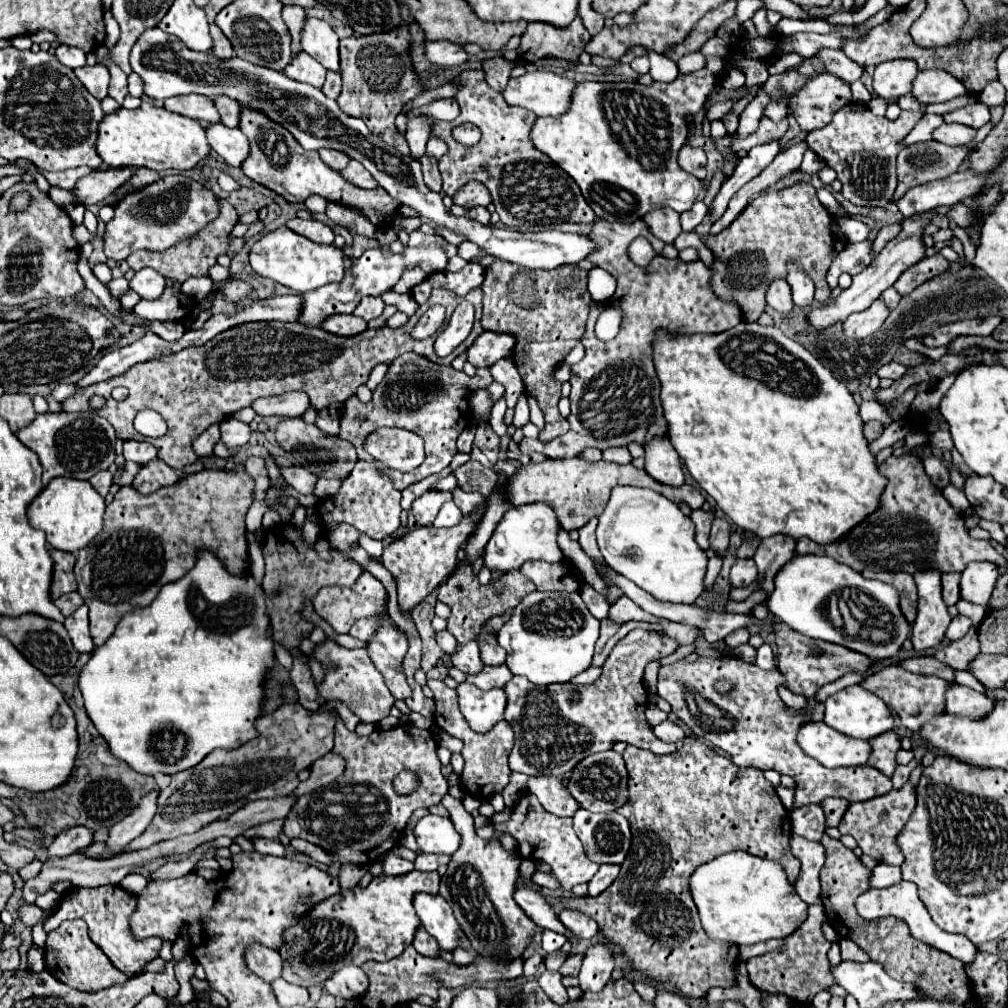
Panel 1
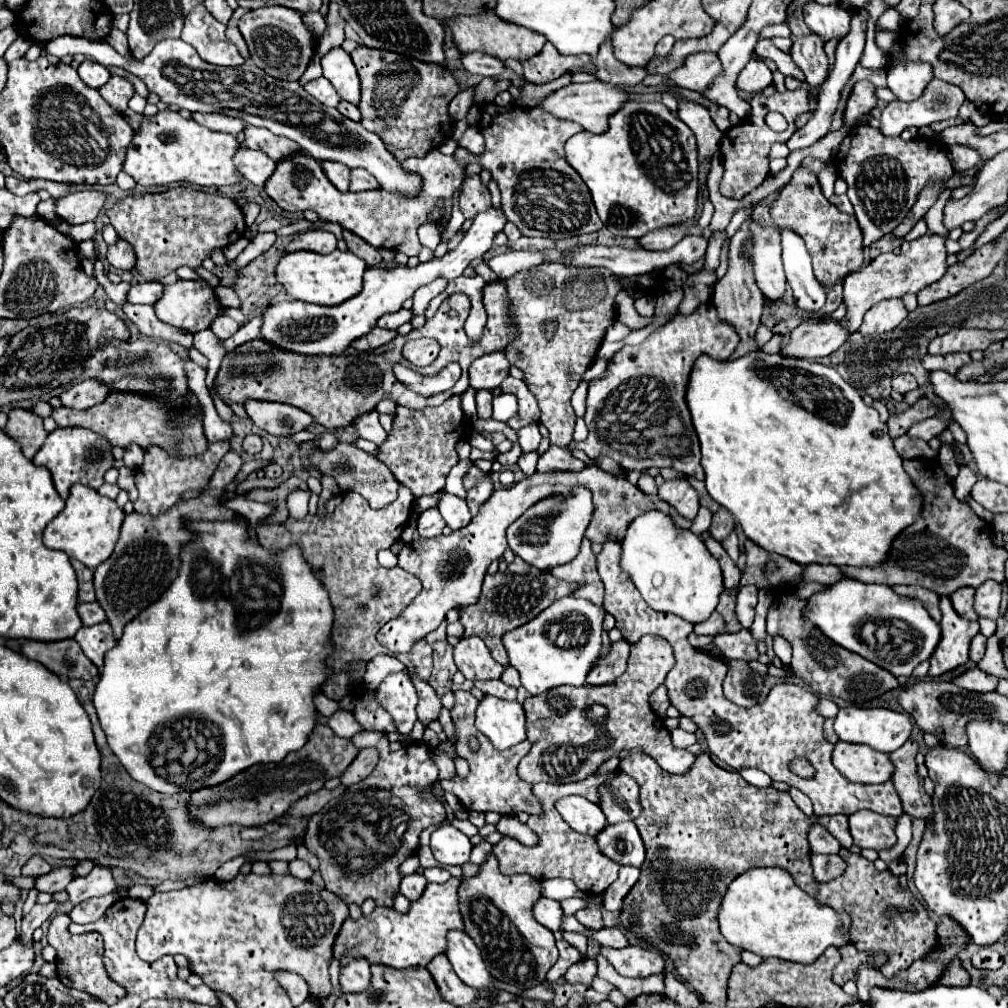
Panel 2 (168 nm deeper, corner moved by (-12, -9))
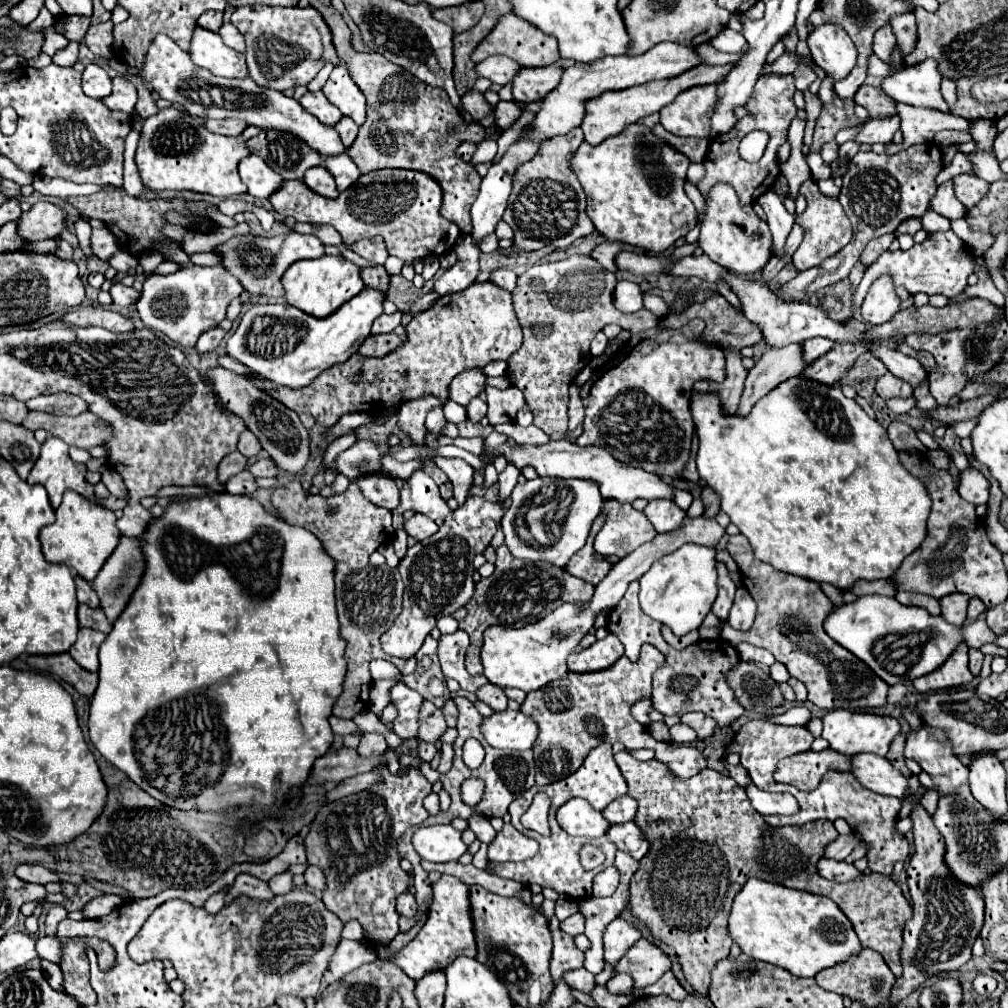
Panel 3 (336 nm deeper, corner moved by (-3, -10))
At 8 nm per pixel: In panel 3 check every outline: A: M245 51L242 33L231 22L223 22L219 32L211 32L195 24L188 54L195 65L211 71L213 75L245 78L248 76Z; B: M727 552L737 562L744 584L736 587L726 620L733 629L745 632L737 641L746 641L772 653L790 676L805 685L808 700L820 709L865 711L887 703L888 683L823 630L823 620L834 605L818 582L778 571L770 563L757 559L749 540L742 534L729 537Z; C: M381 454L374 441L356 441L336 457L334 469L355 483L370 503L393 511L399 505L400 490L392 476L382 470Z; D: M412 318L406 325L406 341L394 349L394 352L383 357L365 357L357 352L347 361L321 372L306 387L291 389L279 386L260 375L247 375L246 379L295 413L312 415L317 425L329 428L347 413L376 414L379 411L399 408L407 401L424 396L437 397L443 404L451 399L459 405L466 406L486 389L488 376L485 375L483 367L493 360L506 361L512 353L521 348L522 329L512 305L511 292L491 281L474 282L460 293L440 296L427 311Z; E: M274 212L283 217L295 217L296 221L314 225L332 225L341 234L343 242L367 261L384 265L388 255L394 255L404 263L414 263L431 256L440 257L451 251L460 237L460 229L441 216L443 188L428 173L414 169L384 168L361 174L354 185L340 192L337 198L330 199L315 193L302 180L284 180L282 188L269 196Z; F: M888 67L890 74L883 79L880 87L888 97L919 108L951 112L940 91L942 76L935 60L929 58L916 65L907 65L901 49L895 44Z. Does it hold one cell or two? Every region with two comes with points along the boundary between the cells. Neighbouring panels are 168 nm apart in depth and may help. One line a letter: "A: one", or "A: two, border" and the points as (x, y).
A: two, border (219, 32), (218, 34), (229, 46), (243, 53)
B: two, border (744, 586), (756, 606), (753, 622), (744, 631)
C: two, border (382, 471), (367, 472), (364, 475), (355, 477), (351, 481)
D: two, border (482, 368), (471, 367), (460, 372), (448, 385), (447, 391), (450, 398)
E: two, border (347, 245), (355, 243), (361, 238), (371, 238), (378, 235), (383, 240), (388, 254)
F: one

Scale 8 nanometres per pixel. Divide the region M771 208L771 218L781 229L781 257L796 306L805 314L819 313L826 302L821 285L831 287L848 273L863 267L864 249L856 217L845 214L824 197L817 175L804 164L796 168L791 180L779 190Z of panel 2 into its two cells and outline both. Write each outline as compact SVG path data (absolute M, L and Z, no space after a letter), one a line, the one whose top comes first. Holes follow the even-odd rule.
M804 164L798 166L791 180L779 191L771 208L771 218L779 229L792 229L803 238L811 256L814 276L821 285L831 287L848 273L863 267L863 237L856 217L845 214L824 197L815 172Z
M781 228L781 257L796 306L805 314L819 313L826 302L826 293L814 276L810 253L803 238L789 228Z

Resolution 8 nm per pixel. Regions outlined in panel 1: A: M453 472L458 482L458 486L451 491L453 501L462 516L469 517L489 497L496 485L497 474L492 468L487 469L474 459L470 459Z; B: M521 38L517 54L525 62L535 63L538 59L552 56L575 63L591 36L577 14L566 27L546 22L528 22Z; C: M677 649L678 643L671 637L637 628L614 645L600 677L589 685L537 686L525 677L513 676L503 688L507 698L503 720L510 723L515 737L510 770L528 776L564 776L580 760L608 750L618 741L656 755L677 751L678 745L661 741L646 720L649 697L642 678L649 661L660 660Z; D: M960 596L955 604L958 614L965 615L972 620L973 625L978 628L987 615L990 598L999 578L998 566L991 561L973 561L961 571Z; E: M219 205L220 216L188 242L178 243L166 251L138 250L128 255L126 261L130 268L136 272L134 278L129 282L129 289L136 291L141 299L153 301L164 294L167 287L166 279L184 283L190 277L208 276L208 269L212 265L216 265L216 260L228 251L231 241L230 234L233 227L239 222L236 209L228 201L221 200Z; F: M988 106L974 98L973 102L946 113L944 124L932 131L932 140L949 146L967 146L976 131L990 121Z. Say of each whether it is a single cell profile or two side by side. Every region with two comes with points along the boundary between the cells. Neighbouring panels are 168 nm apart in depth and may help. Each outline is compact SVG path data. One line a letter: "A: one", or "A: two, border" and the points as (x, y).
A: two, border (458, 486), (466, 491), (480, 492), (486, 498)
B: one
C: one
D: two, border (961, 598), (974, 602), (986, 607)
E: two, border (136, 272), (140, 268), (150, 266), (165, 279)
F: two, border (944, 122), (966, 124), (976, 130)

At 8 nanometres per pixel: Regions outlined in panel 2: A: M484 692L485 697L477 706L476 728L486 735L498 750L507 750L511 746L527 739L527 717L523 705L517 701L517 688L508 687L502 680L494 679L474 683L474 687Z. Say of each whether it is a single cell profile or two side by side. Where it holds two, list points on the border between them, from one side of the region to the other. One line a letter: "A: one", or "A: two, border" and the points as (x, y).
A: two, border (485, 695), (500, 697), (515, 701)

